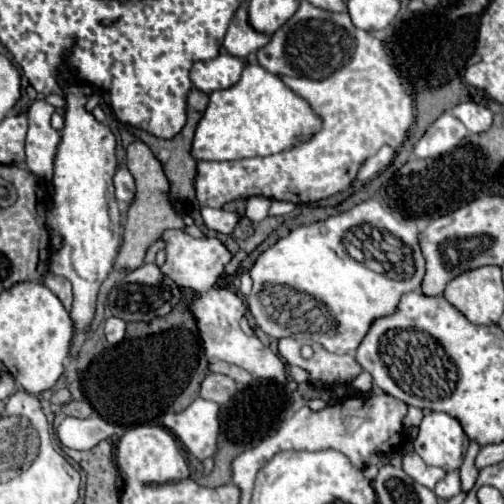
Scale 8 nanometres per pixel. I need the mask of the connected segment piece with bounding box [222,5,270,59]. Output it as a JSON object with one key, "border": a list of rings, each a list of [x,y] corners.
{"border":[[[238,7],[232,21],[230,21],[230,27],[226,31],[226,37],[222,41],[222,47],[228,55],[232,57],[238,57],[238,59],[246,59],[250,53],[258,51],[260,47],[264,47],[266,43],[270,41],[270,35],[262,35],[262,33],[256,33],[250,23],[248,23],[248,13],[246,13],[246,7]]]}

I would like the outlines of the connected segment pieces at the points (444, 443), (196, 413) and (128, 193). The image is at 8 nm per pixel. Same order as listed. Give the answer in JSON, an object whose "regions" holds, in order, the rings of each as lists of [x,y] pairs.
{"regions":[[[[436,411],[424,415],[418,427],[418,437],[414,439],[414,451],[426,465],[456,471],[464,461],[466,449],[468,437],[458,419]]],[[[198,397],[184,411],[166,413],[164,425],[200,461],[214,455],[216,439],[218,439],[218,431],[220,431],[218,403]]],[[[118,165],[114,175],[114,197],[124,203],[130,203],[134,197],[134,177],[124,165]]]]}

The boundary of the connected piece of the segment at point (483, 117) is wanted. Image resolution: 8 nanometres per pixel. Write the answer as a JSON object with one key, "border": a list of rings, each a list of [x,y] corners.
{"border":[[[468,101],[468,103],[460,103],[452,109],[452,115],[456,119],[460,119],[470,133],[484,133],[490,129],[492,125],[492,111],[486,109],[484,105],[478,105],[474,101]]]}

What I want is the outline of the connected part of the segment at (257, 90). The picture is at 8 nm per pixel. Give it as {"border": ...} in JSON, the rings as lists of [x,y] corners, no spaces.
{"border":[[[246,63],[236,85],[210,93],[208,107],[198,121],[192,141],[192,157],[196,161],[234,161],[272,155],[312,137],[320,125],[320,117],[314,115],[310,105],[290,91],[282,79],[256,63]]]}

